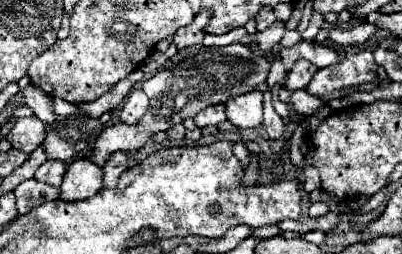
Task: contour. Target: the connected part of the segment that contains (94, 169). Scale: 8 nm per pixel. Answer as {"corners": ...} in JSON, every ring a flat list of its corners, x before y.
{"corners":[[75,159,69,163,65,175,59,199,63,201,81,201,91,195,95,195,101,189,101,167,91,163,89,159]]}

